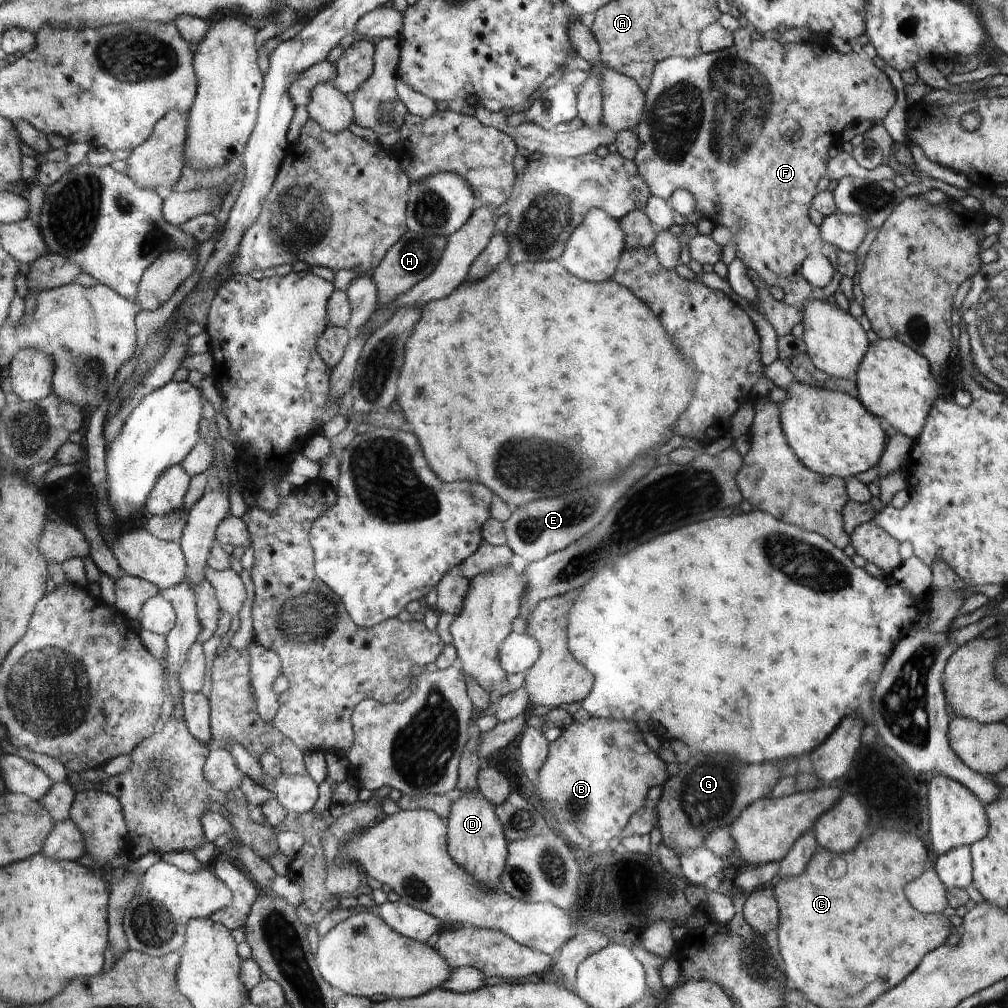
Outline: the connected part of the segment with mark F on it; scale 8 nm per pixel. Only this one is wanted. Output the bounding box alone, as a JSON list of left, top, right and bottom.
[635,27,896,336]

